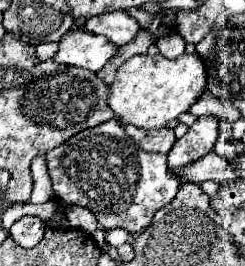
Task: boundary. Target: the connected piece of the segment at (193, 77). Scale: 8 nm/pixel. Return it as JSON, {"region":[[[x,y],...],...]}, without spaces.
{"region":[[[159,53],[135,55],[117,69],[115,81],[109,87],[109,107],[121,117],[123,123],[131,123],[139,129],[161,129],[171,119],[189,111],[193,101],[197,101],[201,93],[205,93],[205,85],[207,85],[207,71],[203,69],[203,59],[197,53],[183,53],[177,59],[167,59],[167,57],[161,57]]]}

